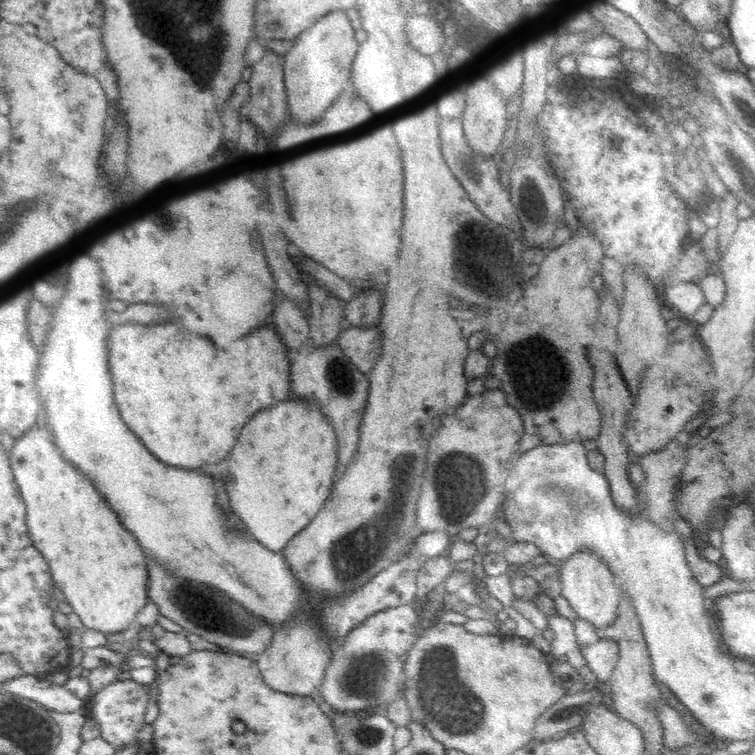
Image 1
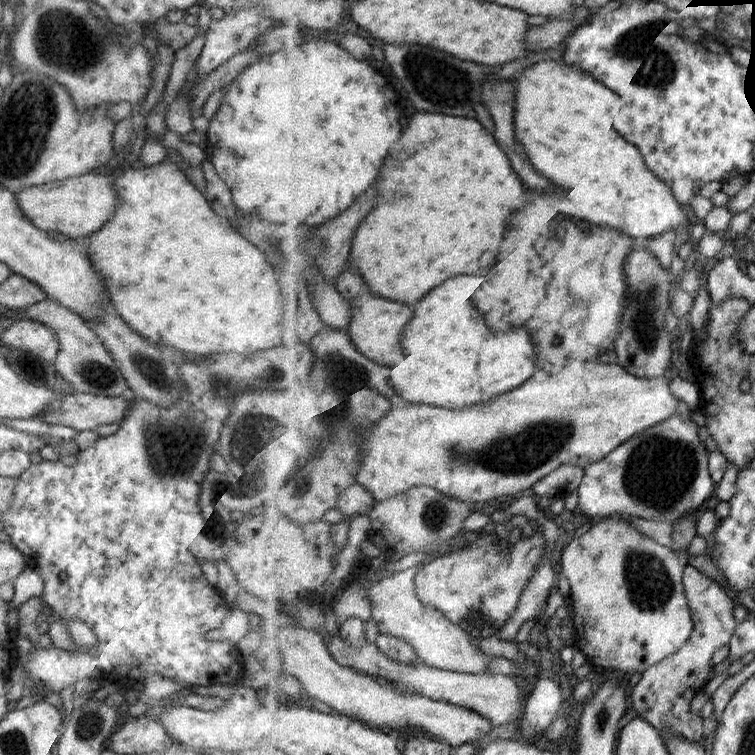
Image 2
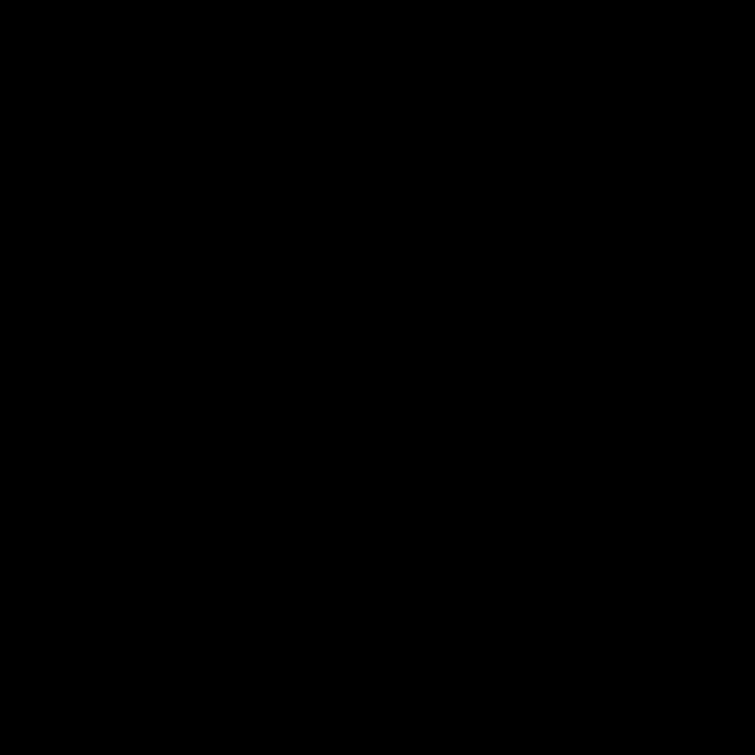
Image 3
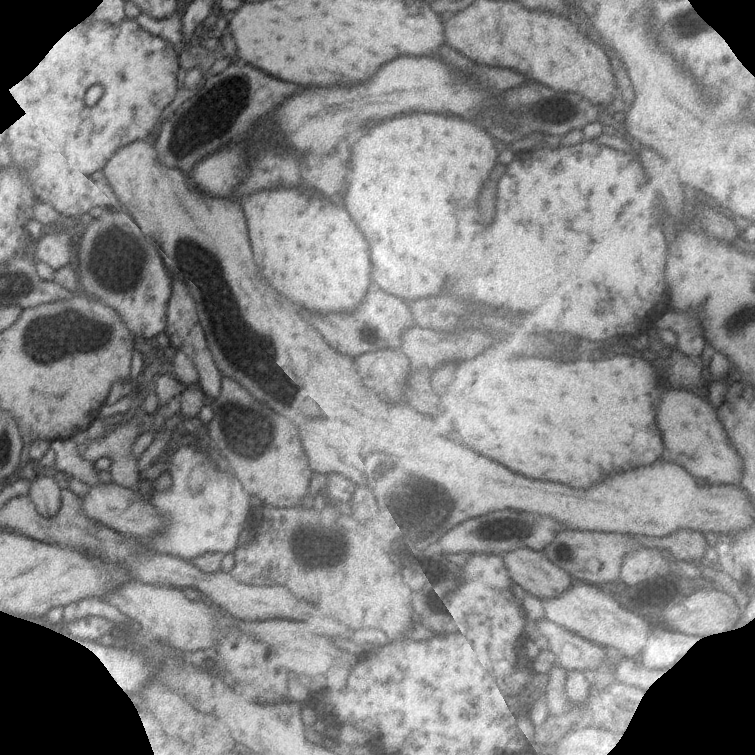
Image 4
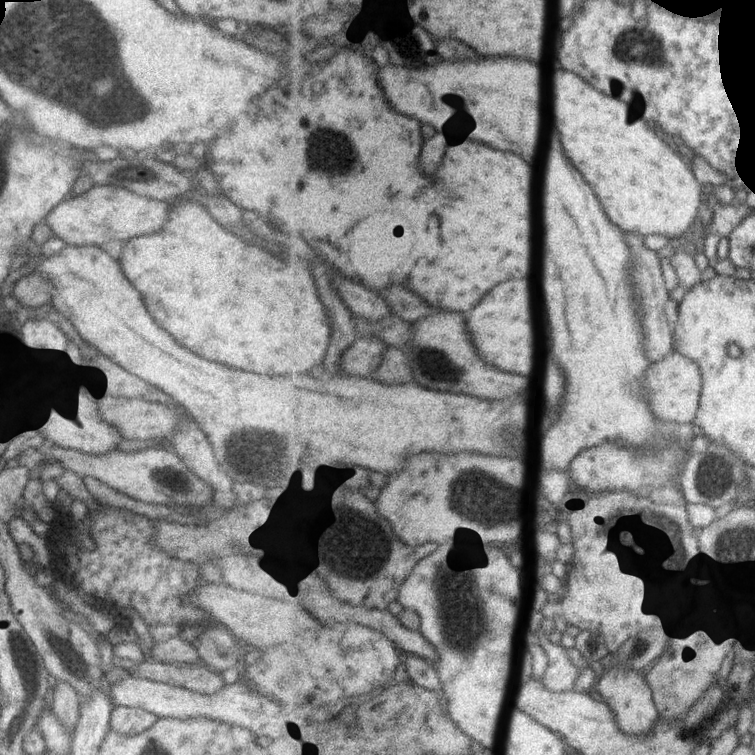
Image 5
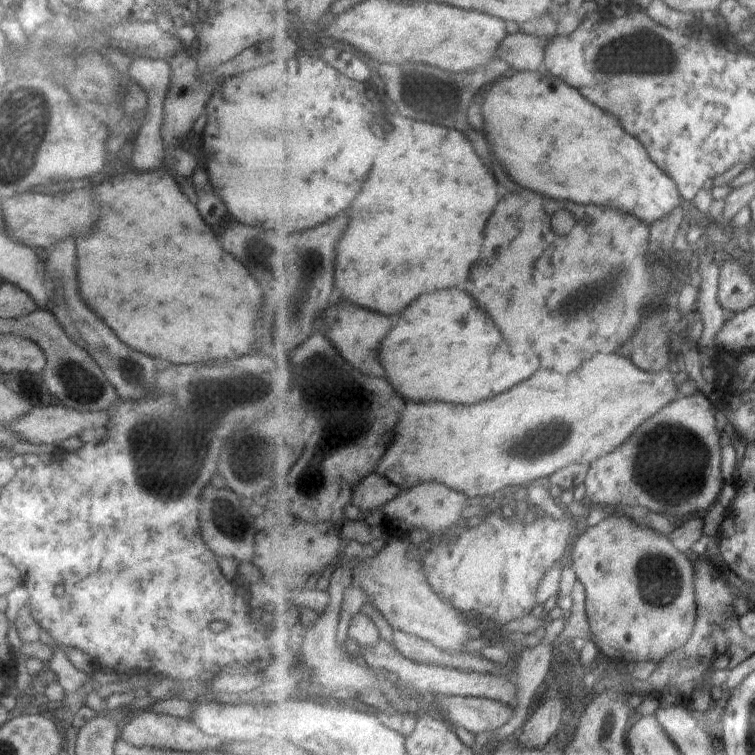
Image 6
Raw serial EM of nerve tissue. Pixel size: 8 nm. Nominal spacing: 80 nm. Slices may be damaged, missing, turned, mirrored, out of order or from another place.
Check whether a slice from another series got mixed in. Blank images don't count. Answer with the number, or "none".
none

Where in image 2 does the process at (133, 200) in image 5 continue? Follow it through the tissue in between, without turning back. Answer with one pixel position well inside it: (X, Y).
(75, 207)

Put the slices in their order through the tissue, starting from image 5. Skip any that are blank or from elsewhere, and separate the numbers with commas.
5, 1, 4, 2, 6

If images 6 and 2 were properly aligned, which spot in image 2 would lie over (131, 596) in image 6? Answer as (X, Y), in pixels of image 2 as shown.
(141, 585)

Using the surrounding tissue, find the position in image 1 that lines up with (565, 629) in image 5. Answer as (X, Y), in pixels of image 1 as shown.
(550, 652)

